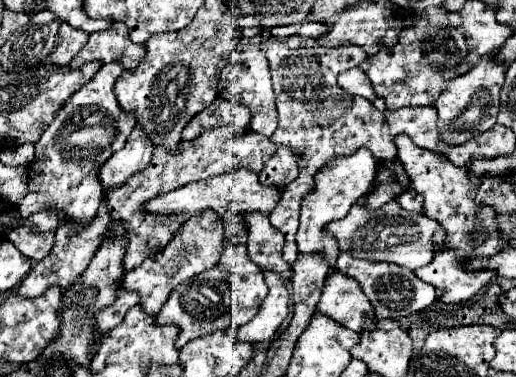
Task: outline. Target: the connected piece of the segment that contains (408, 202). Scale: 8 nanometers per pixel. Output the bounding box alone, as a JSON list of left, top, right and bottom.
[397,188,425,214]

